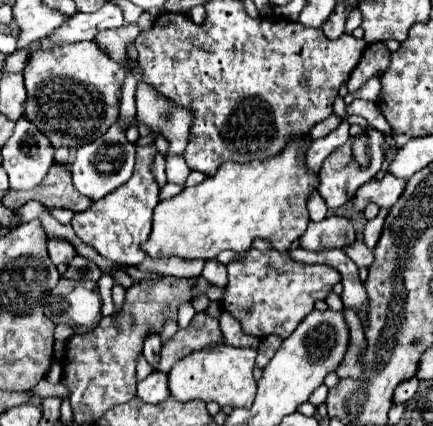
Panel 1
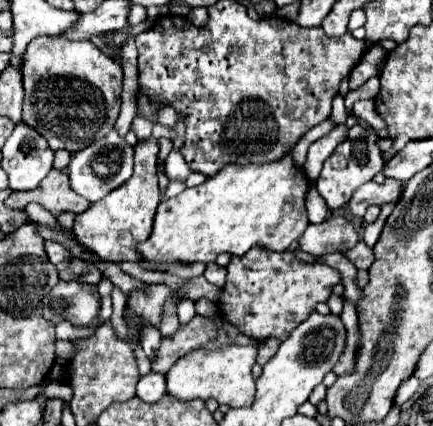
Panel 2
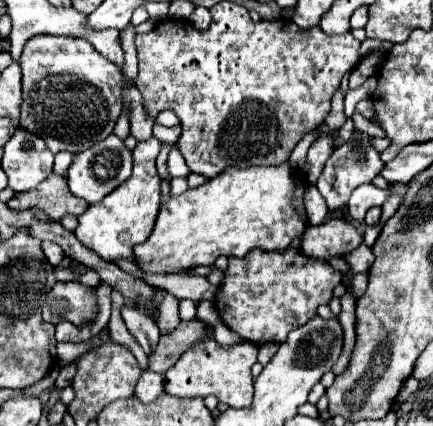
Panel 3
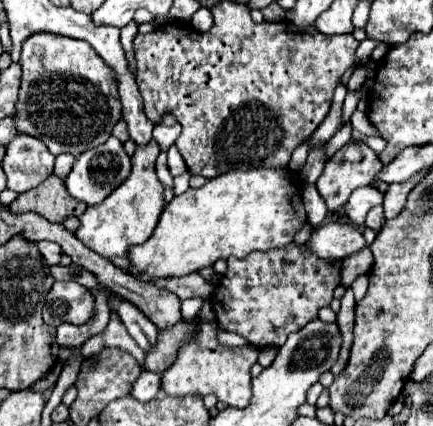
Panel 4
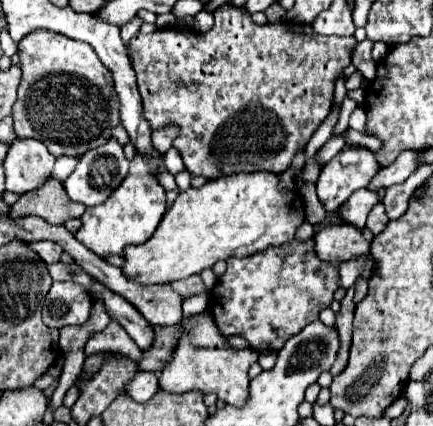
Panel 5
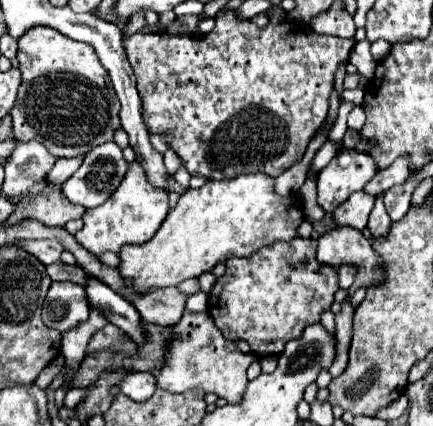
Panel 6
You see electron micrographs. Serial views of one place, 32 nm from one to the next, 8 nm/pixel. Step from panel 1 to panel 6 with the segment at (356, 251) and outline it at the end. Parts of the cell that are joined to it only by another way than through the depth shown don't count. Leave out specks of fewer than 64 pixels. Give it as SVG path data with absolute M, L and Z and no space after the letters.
M342 264L338 268L338 274L340 274L340 288L350 288L352 286L352 280L356 278L356 268L352 268L352 264Z

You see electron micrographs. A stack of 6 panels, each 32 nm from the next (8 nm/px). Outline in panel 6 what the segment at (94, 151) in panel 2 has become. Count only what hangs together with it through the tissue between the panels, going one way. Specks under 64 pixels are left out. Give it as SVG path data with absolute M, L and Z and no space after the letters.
M116 142L102 144L100 148L94 148L84 156L80 168L62 184L62 192L72 204L80 204L84 208L96 208L104 204L112 196L112 192L120 186L122 178L126 176L126 170L128 162L122 156L122 148Z

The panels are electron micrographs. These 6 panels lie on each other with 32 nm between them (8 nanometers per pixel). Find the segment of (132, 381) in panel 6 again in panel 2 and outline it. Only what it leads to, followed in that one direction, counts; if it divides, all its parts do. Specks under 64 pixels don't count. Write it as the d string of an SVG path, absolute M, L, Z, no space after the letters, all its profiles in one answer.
M150 372L144 378L140 378L136 386L136 394L142 402L150 402L150 404L162 400L168 394L166 384L164 384L164 374Z

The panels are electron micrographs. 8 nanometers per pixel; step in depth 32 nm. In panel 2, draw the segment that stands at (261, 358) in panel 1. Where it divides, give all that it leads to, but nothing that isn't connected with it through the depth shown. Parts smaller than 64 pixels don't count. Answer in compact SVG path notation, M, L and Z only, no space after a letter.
M270 338L268 342L260 342L258 344L258 364L260 366L264 366L274 354L276 354L276 350L278 350L278 346L280 346L280 342L276 340L276 338Z

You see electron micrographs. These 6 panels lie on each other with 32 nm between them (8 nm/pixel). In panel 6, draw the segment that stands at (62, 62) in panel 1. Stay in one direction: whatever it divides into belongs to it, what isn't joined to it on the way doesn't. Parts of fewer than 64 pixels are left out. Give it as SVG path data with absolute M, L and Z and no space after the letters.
M38 26L38 28L32 28L28 30L20 40L18 40L18 60L20 60L20 72L22 72L22 84L18 88L18 100L12 108L12 118L14 118L14 136L16 140L38 140L42 142L48 152L56 158L72 158L72 156L84 156L88 154L92 148L112 140L112 134L116 128L120 128L120 116L118 116L118 110L120 110L120 102L116 100L116 92L112 92L112 82L108 80L108 70L100 64L94 48L90 44L84 44L84 42L76 42L60 32L54 32L52 28L44 28L44 26Z

